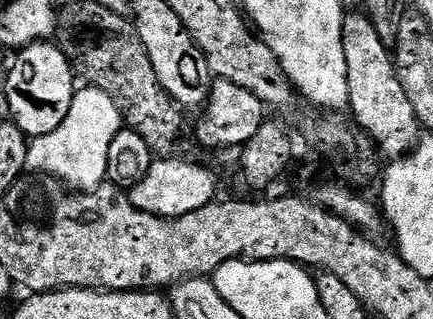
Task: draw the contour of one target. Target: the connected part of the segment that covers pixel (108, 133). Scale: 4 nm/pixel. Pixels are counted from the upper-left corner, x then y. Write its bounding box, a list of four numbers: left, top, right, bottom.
[27,88,123,191]

